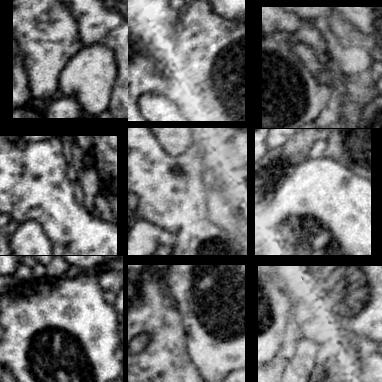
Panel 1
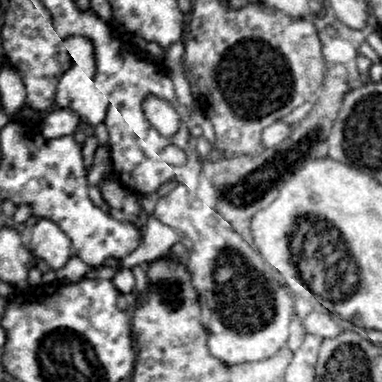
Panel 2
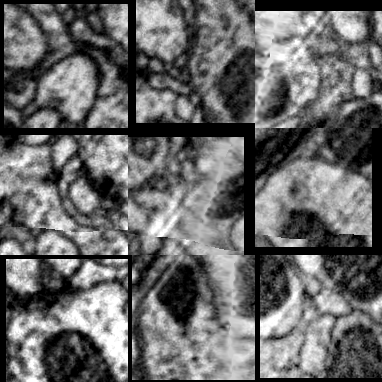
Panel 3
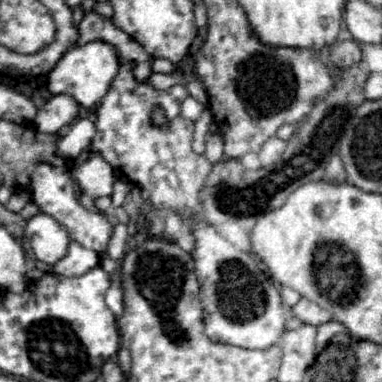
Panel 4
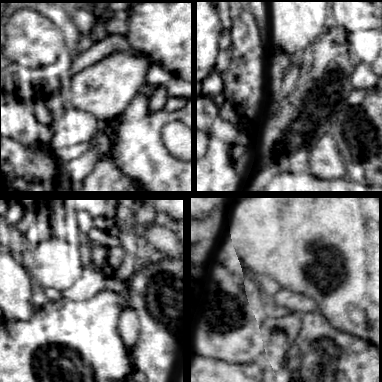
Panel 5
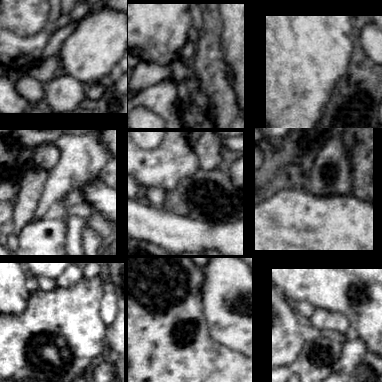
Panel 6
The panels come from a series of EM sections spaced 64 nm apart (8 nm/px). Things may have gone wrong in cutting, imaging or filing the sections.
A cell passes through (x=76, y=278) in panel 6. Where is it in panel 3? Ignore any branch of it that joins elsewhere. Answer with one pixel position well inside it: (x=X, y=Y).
(x=92, y=273)

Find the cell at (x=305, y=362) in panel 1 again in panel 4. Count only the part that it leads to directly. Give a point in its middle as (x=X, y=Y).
(x=299, y=346)

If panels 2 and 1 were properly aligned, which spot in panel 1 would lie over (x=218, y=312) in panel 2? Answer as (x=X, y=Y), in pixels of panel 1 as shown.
(x=202, y=317)

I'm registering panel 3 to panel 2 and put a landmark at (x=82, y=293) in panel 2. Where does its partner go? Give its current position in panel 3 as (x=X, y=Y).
(x=91, y=297)

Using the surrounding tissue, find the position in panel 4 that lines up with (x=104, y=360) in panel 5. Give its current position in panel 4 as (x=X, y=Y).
(x=91, y=335)

